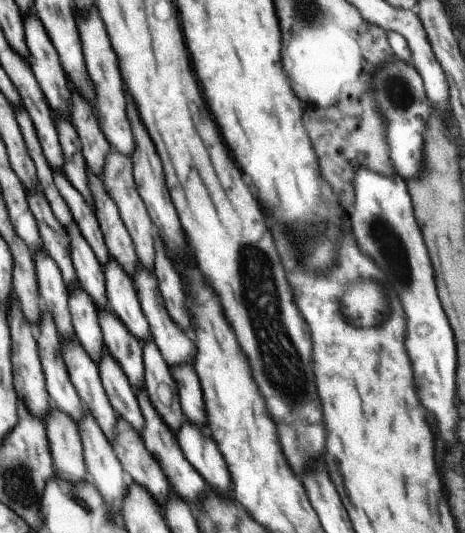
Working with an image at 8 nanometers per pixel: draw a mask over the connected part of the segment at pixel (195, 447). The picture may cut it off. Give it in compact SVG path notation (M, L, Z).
M186 418L177 430L176 438L187 461L198 470L206 482L210 482L210 488L226 494L230 486L230 476L222 454L218 452L212 438L204 436L202 430Z

